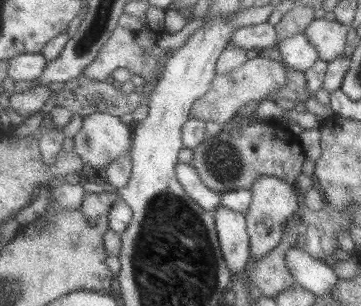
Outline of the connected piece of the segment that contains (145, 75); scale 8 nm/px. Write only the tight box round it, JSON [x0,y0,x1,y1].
[82,26,174,82]

